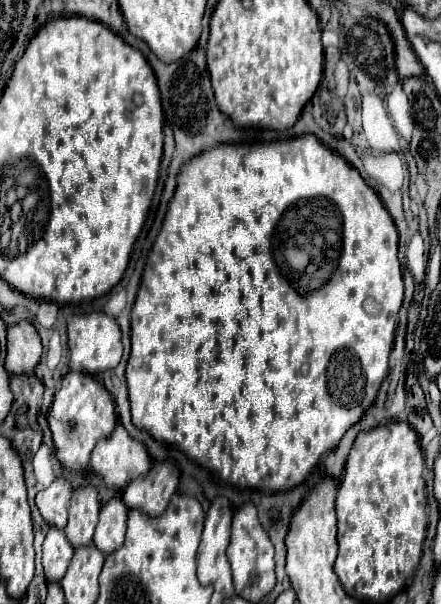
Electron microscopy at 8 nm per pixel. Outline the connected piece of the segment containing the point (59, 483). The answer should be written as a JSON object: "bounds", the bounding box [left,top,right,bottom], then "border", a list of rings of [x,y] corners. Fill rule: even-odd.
{"bounds":[37,479,71,529],"border":[[[55,479],[49,487],[37,493],[37,507],[49,527],[63,529],[67,525],[67,505],[71,499],[71,485],[65,479]]]}

